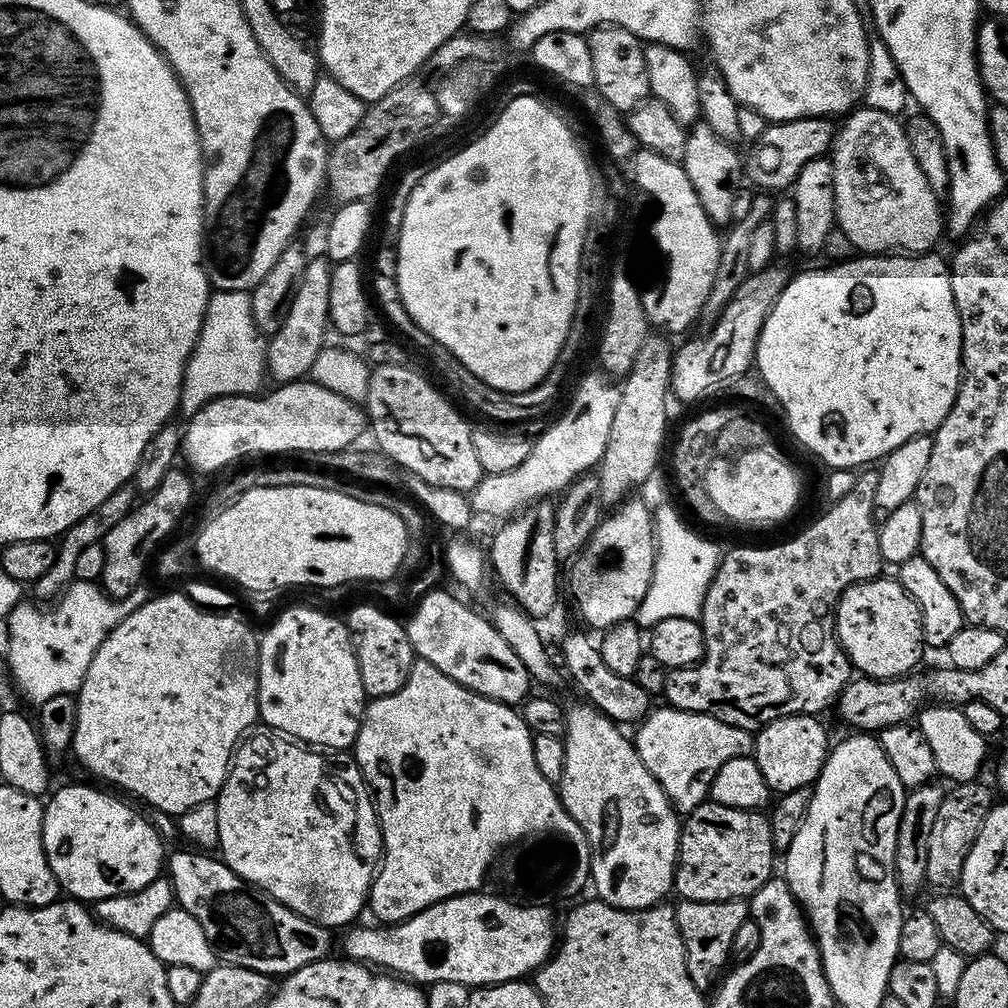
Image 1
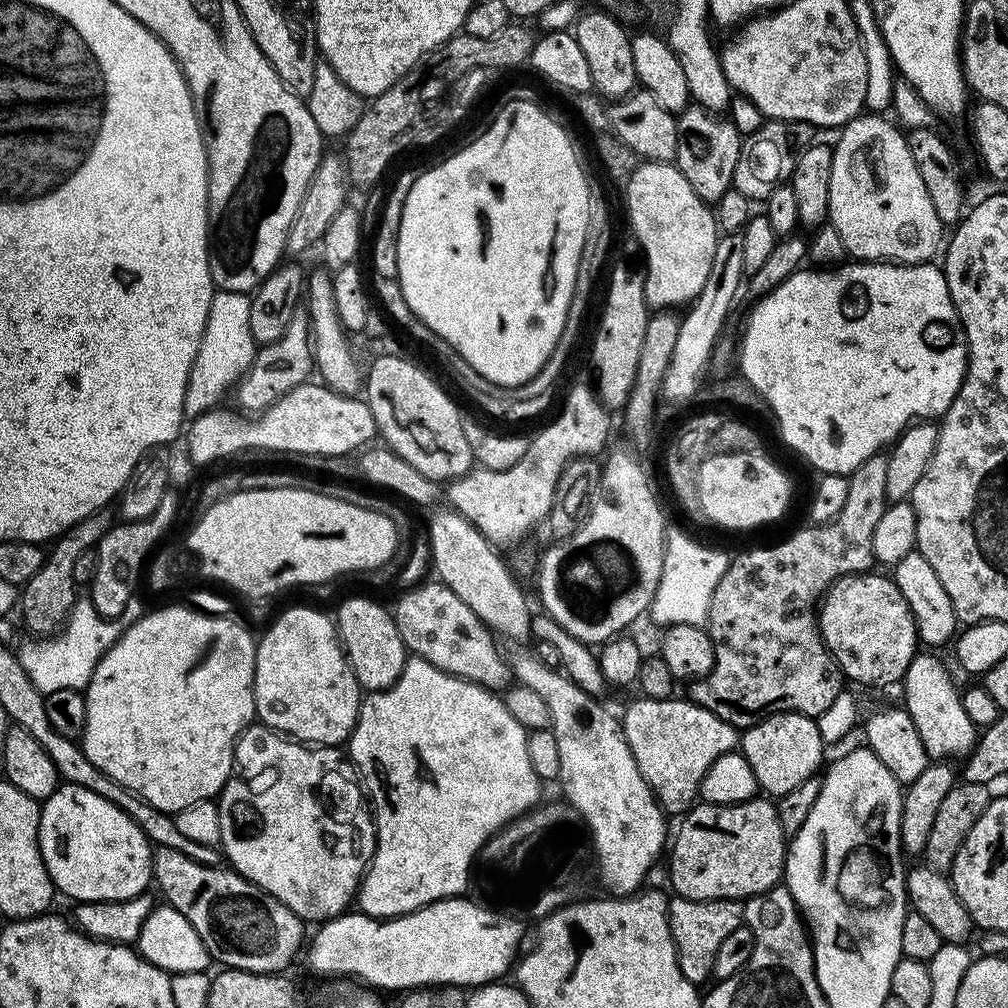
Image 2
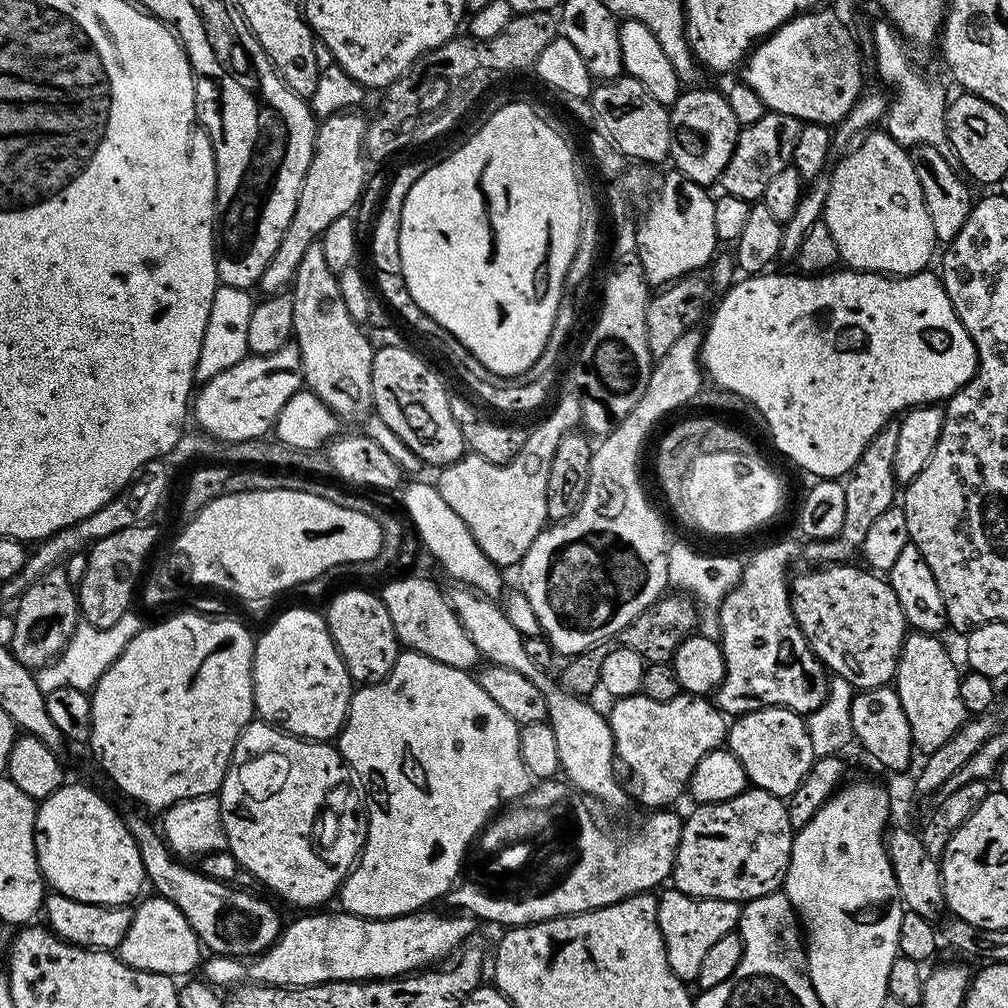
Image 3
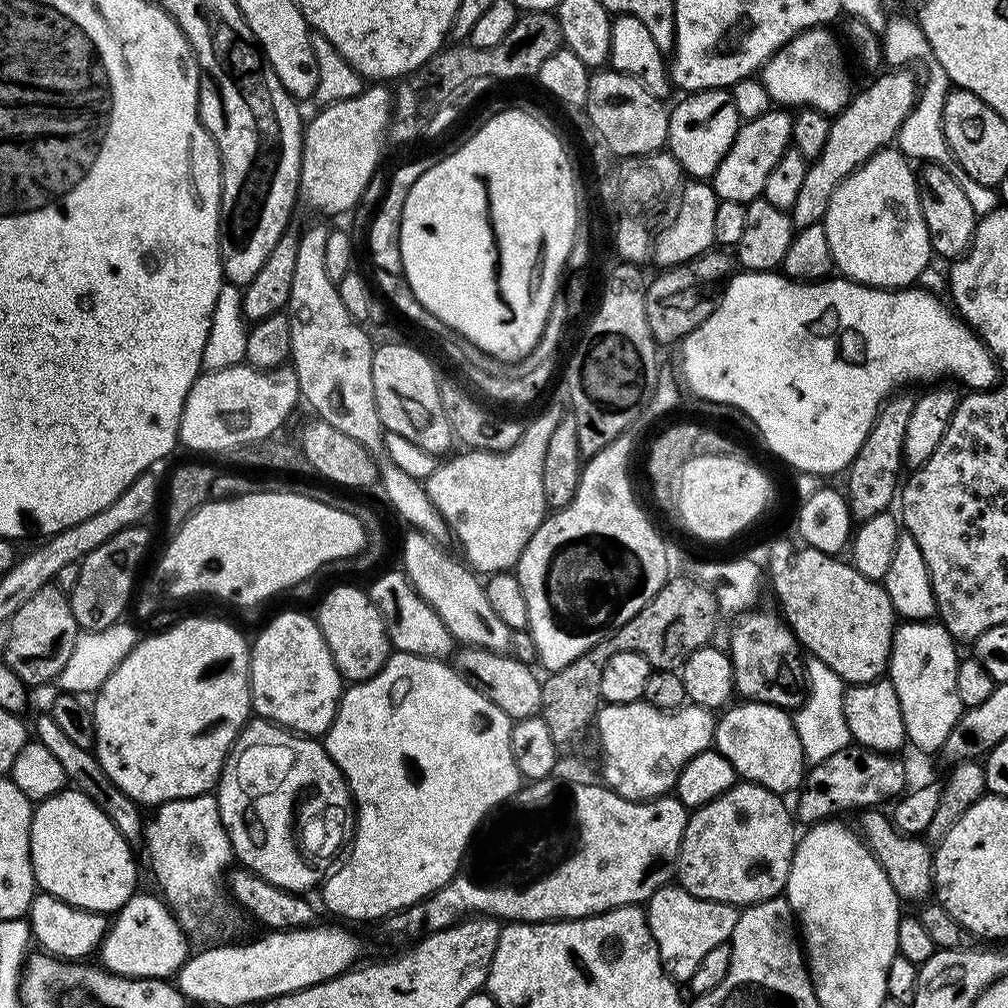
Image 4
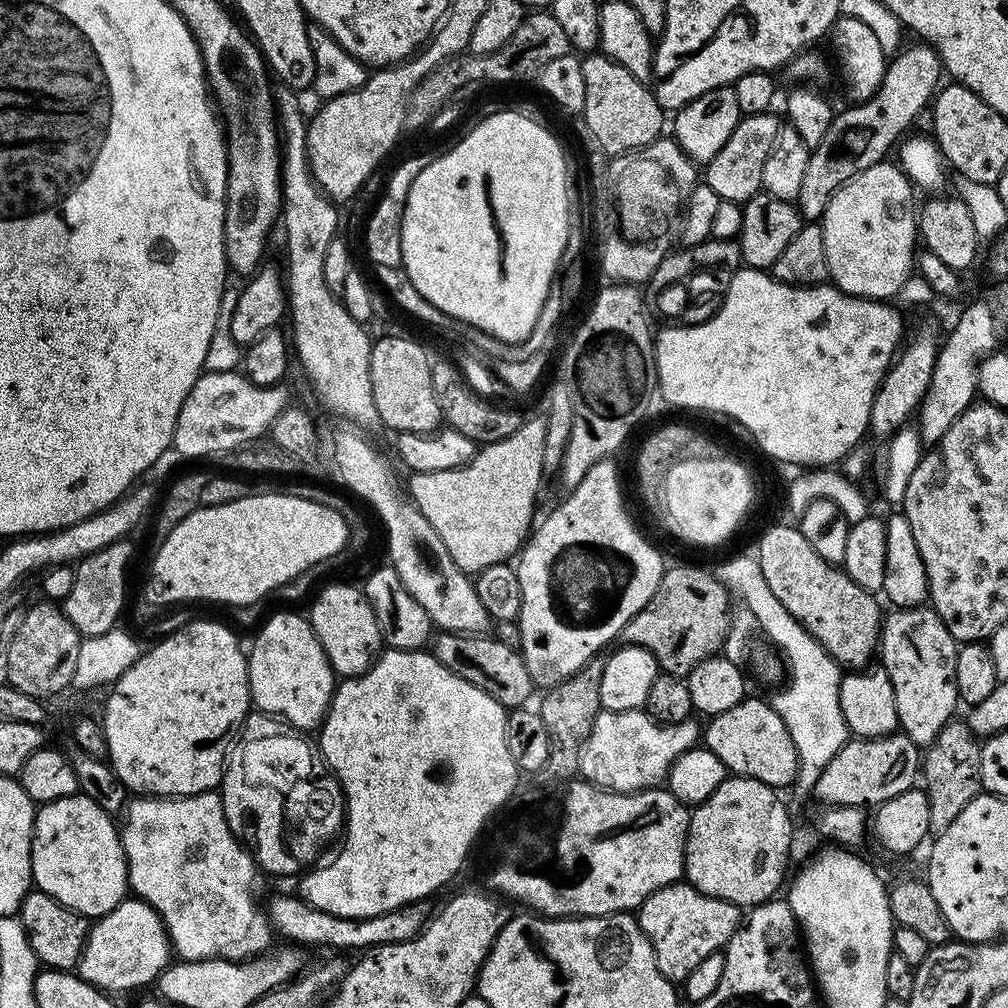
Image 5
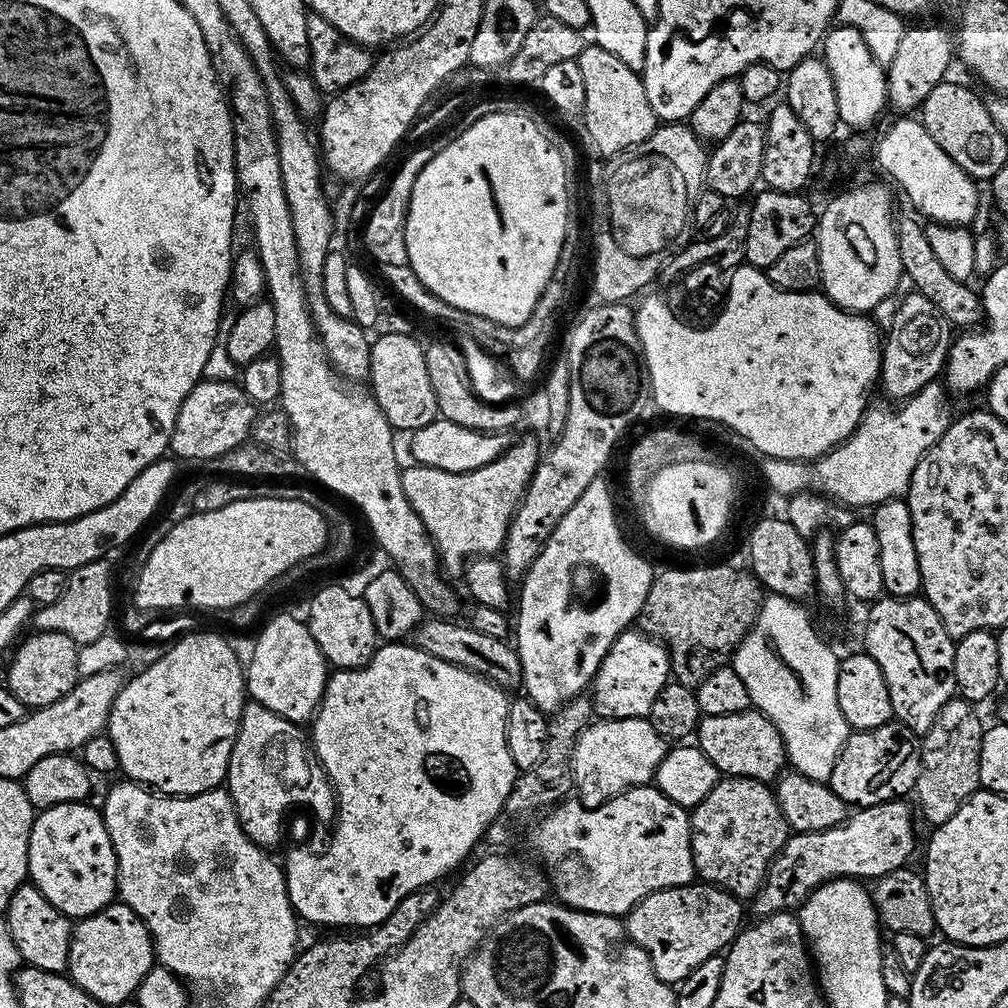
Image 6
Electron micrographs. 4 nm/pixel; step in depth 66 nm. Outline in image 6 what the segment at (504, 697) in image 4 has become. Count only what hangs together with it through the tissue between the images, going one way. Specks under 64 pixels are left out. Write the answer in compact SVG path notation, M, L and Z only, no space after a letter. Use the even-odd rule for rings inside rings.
M425 618L421 620L420 625L410 637L411 643L426 654L434 654L434 658L442 658L442 662L450 662L454 666L473 672L476 676L481 676L484 680L489 680L498 688L511 690L511 688L521 687L520 659L515 647L508 640L490 638L490 634L478 634L478 630L470 626L464 625L463 628L462 625L451 624L448 620L451 619Z

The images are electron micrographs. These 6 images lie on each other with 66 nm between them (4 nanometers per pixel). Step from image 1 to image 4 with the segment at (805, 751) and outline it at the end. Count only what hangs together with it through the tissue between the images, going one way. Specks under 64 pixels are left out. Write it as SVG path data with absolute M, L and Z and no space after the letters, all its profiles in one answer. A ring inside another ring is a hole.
M736 703L723 713L724 717L721 715L717 719L715 751L721 752L728 759L741 781L757 784L777 794L795 793L804 783L806 771L795 719L776 704Z

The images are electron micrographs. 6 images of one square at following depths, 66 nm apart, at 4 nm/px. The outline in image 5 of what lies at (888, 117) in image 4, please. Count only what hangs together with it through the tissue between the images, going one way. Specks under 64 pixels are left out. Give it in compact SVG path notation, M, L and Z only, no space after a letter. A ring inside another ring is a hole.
M915 43L909 48L901 47L901 52L888 60L882 82L870 99L853 103L848 106L852 108L833 115L826 138L809 151L806 175L802 177L802 186L794 202L805 221L823 221L824 211L833 194L862 170L881 163L887 157L884 155L901 143L902 137L909 131L907 128L919 118L920 111L931 105L934 93L942 84L940 56L927 43Z

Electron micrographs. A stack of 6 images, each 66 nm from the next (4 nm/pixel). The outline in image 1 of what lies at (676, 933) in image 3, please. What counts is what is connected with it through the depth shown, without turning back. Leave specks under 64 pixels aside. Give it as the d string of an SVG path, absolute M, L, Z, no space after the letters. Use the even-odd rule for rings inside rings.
M747 899L722 902L680 900L675 905L675 910L678 930L682 934L686 950L686 970L690 974L690 982L694 982L694 986L701 990L715 989L729 967L734 933L738 931L738 926L742 926L742 922L750 918L749 901Z

